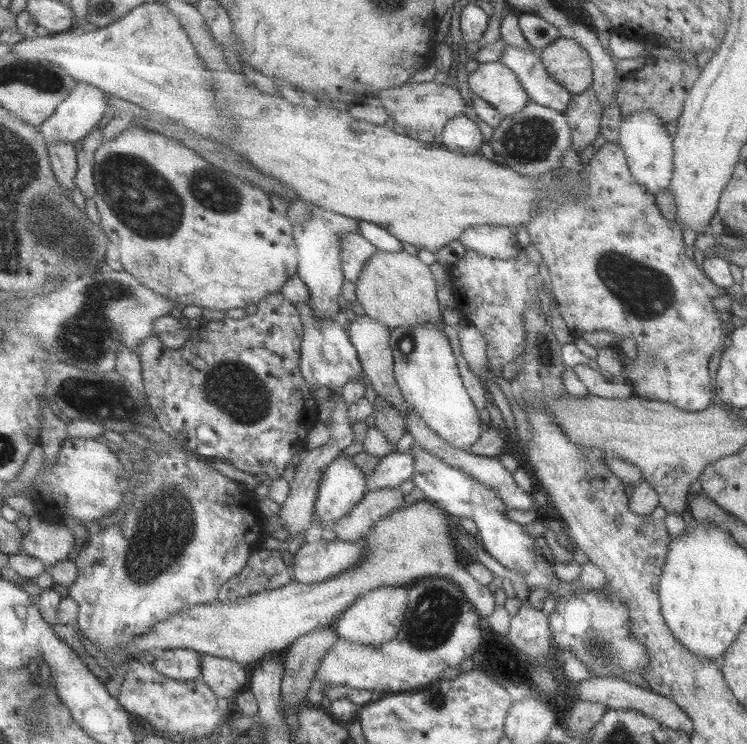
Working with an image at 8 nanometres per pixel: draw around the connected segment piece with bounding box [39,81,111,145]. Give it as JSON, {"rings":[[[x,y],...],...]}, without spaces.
{"rings":[[[79,81],[78,88],[60,105],[56,114],[39,127],[47,144],[86,139],[104,120],[111,106],[109,96],[110,93],[99,86]]]}

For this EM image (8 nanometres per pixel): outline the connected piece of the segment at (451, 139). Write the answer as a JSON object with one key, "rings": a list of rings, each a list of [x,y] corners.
{"rings":[[[465,114],[451,118],[442,133],[443,145],[463,155],[474,155],[485,143],[483,132],[475,120]]]}

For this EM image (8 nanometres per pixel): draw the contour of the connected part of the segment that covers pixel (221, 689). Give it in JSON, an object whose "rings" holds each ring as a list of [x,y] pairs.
{"rings":[[[202,654],[203,676],[218,697],[238,696],[250,682],[252,666],[243,665],[228,658]]]}

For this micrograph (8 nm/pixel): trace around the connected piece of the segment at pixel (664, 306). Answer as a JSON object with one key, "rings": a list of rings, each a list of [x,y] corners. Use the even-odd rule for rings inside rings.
{"rings":[[[606,141],[600,149],[596,150],[588,156],[588,162],[583,170],[583,185],[579,188],[577,195],[566,193],[563,201],[556,199],[548,199],[547,201],[540,201],[537,206],[536,212],[531,214],[530,224],[527,224],[530,230],[531,244],[534,245],[542,255],[543,262],[548,267],[550,272],[550,280],[557,299],[559,312],[563,316],[568,329],[571,331],[577,330],[576,334],[584,334],[586,332],[592,333],[597,331],[606,330],[613,335],[616,335],[619,342],[622,340],[634,340],[637,347],[637,356],[631,360],[630,368],[625,371],[623,378],[629,378],[633,384],[633,390],[638,394],[638,397],[643,397],[647,400],[668,402],[676,408],[686,410],[687,412],[702,411],[708,406],[712,405],[712,394],[710,386],[710,356],[714,354],[715,350],[724,348],[726,344],[726,336],[724,336],[724,327],[726,323],[720,320],[718,310],[712,304],[712,300],[720,297],[722,288],[714,285],[710,278],[696,266],[695,260],[691,257],[690,251],[684,246],[682,239],[681,224],[678,222],[670,222],[667,218],[663,217],[657,205],[655,194],[647,192],[640,183],[635,181],[632,176],[629,164],[624,149],[618,142]],[[564,210],[570,210],[570,226],[568,228],[576,228],[586,224],[588,230],[560,230],[558,228],[558,216],[564,214]]]}

